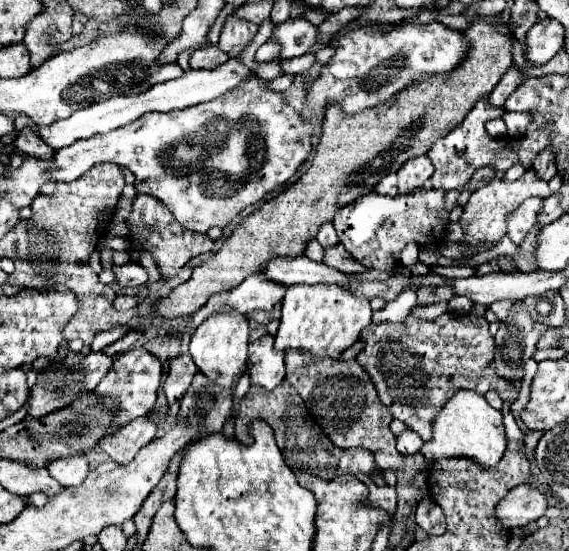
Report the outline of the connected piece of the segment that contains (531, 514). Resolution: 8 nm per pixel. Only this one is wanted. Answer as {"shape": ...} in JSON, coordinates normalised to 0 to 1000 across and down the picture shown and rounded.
{"shape":[[[912,880],[902,884],[891,902],[877,909],[877,917],[870,920],[870,938],[884,953],[902,960],[944,946],[947,938],[954,938],[958,924],[961,902],[954,895],[947,895],[933,880]]]}

